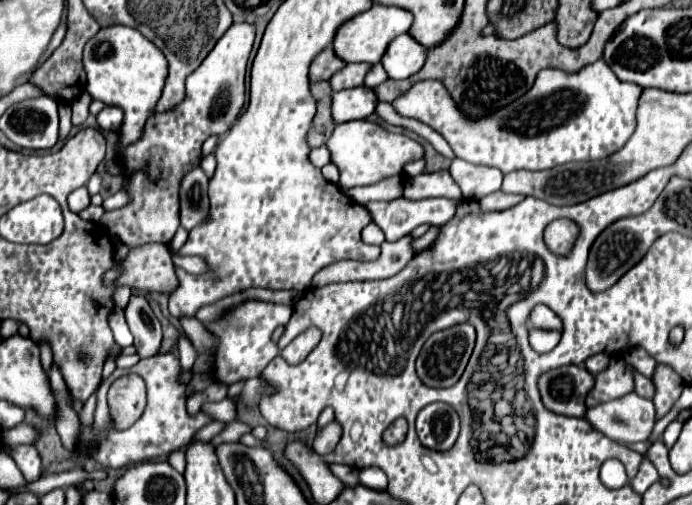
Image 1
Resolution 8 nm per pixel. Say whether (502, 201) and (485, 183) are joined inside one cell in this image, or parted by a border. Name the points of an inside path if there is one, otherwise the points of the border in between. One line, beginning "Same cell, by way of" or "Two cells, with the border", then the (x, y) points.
Two cells, with the border (477, 200), (482, 199), (482, 197), (491, 195), (496, 191), (501, 190)

